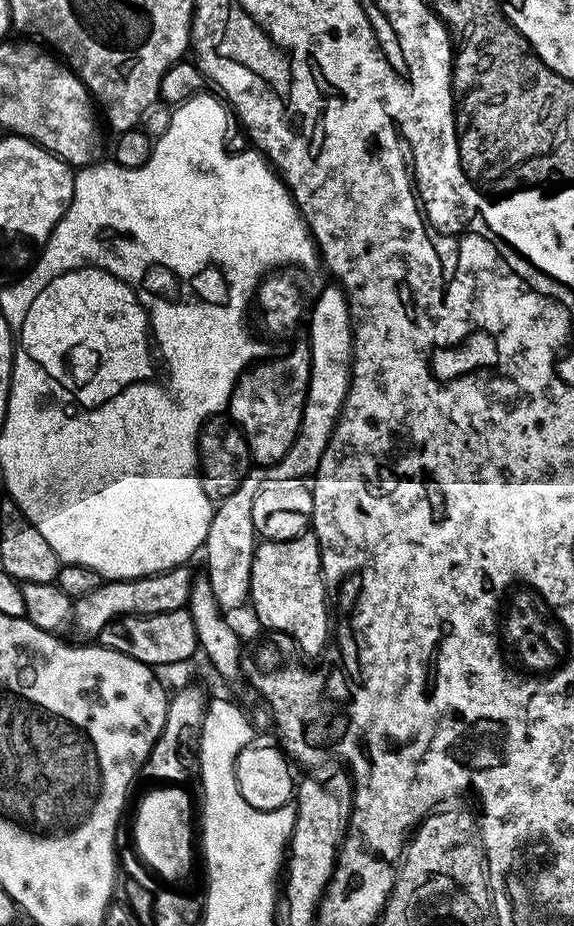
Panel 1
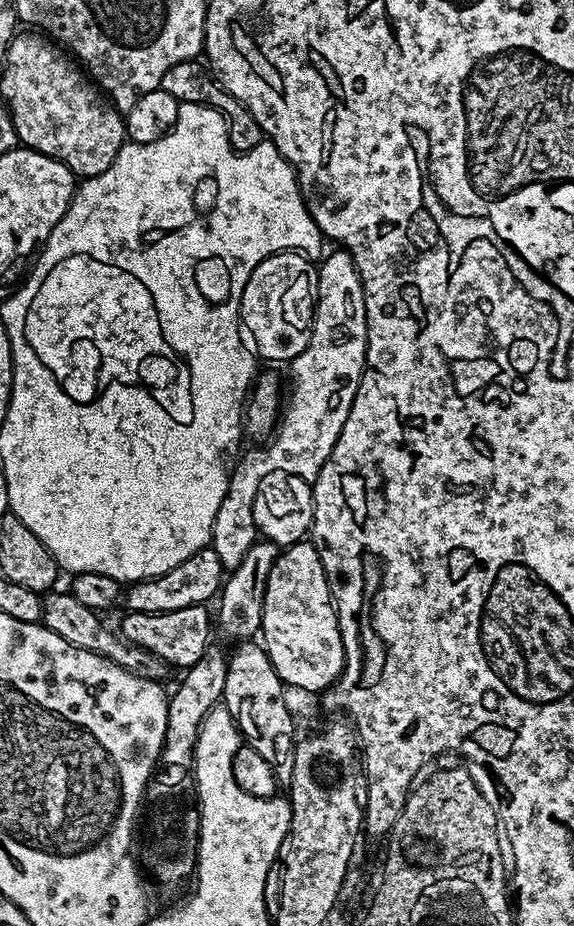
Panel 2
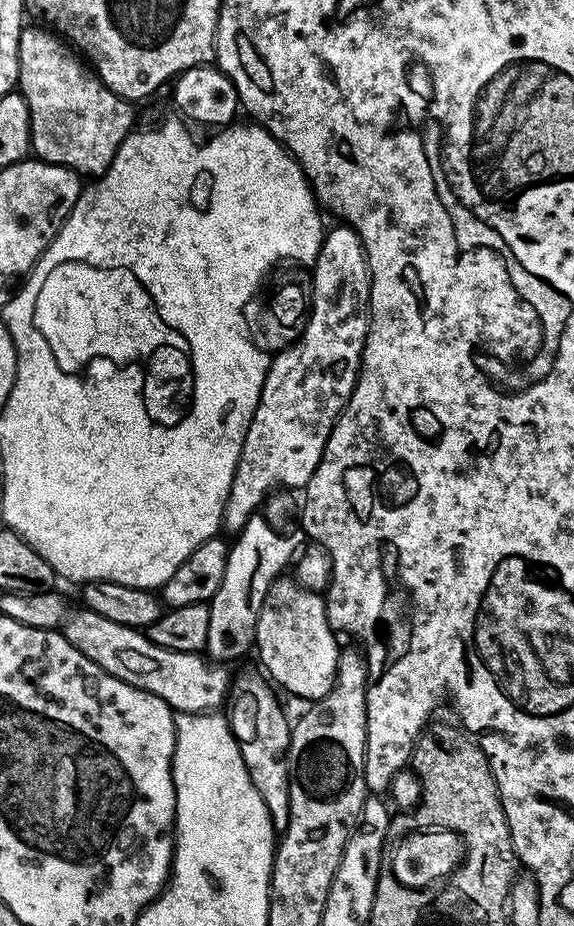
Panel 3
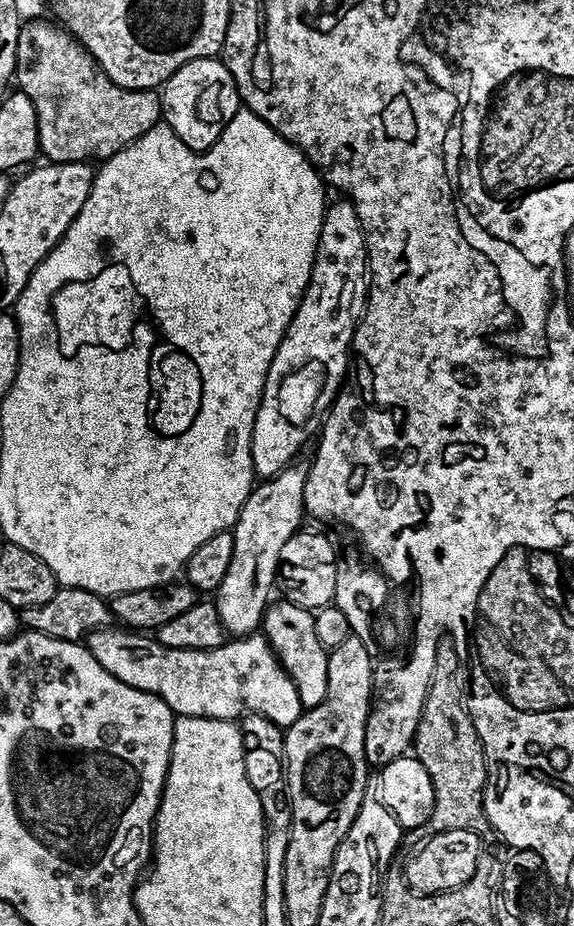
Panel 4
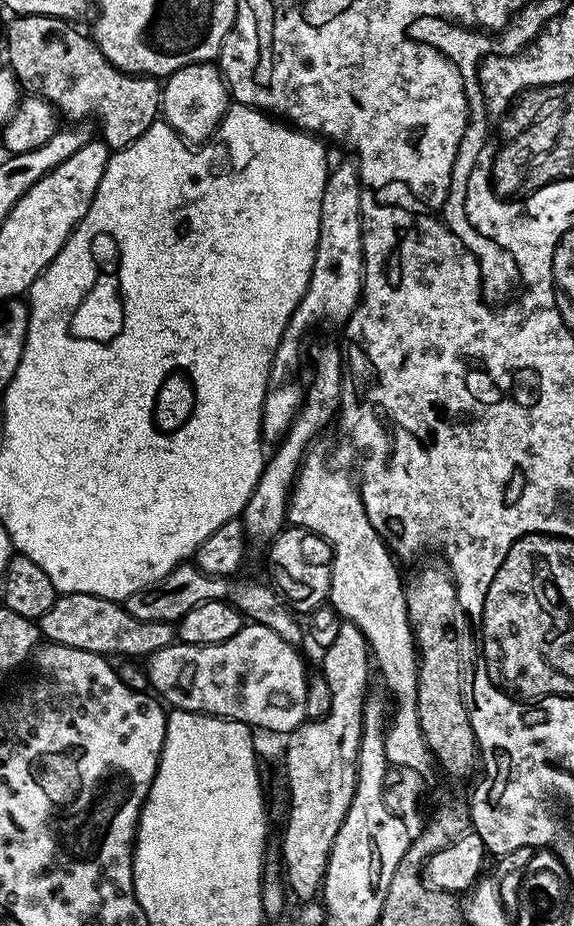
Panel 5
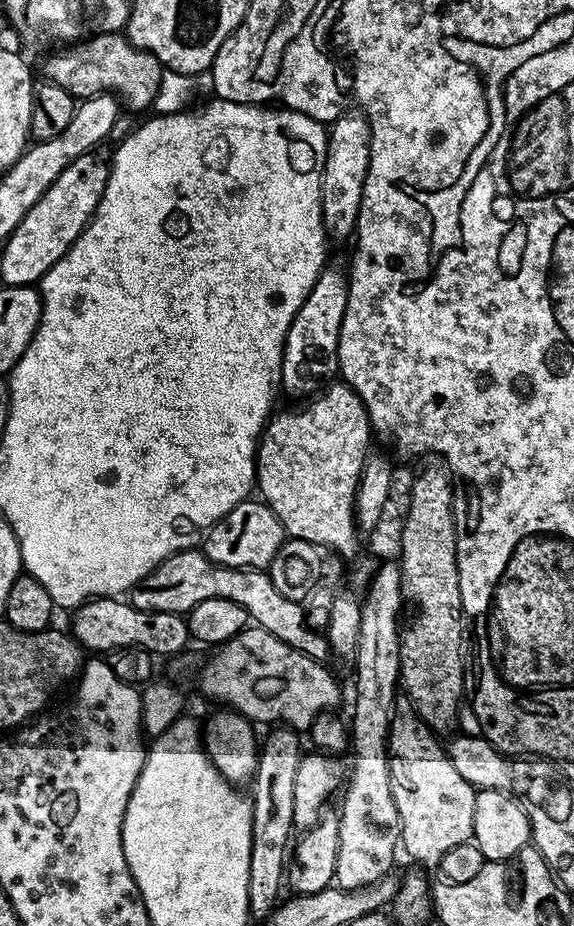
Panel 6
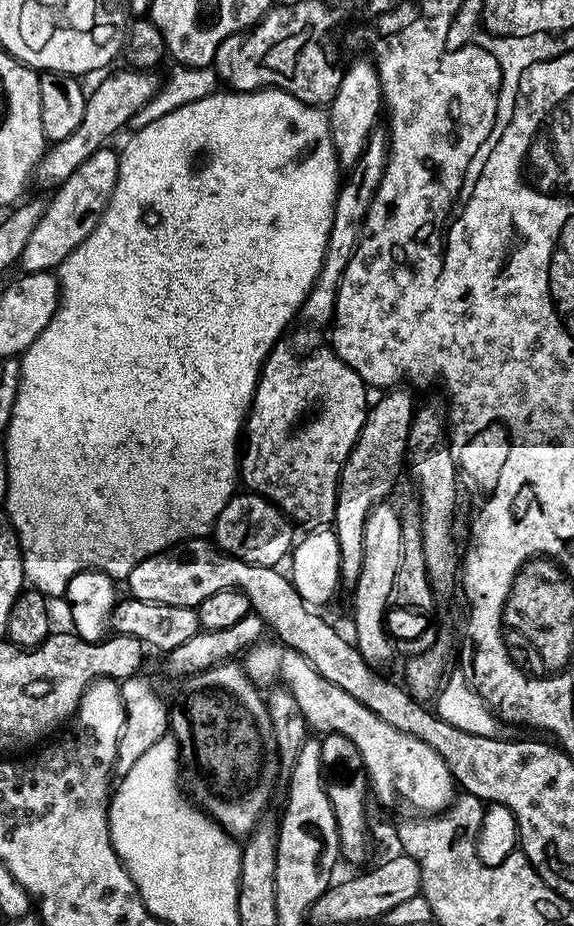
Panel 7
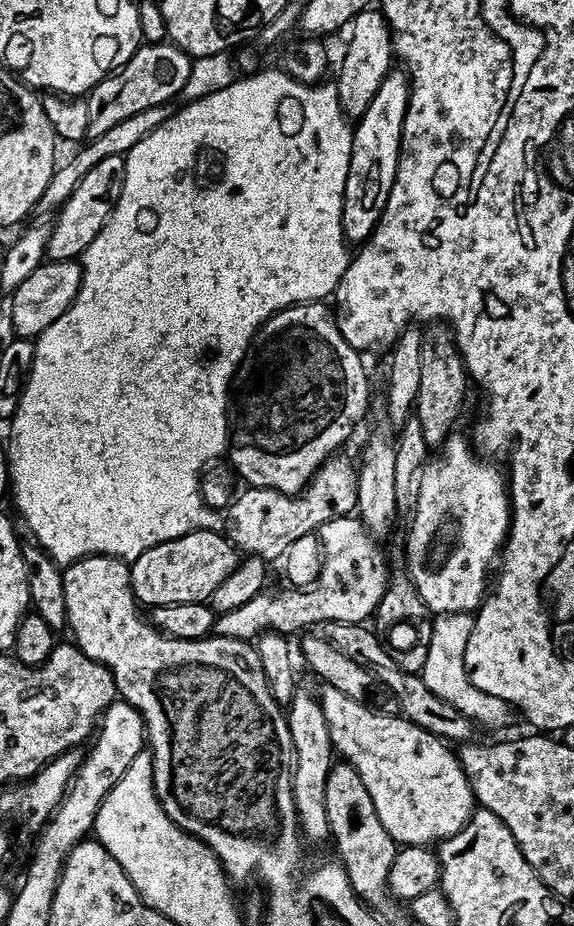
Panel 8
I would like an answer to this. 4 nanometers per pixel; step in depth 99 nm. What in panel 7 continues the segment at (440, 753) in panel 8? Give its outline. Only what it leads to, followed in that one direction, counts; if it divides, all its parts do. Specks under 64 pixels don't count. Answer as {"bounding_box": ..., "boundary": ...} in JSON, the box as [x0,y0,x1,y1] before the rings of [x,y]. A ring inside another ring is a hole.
{"bounding_box":[242,642,458,814],"boundary":[[[279,642],[266,643],[253,644],[243,653],[242,667],[246,675],[257,686],[272,686],[279,681],[283,687],[291,688],[313,733],[337,732],[350,738],[350,742],[354,742],[362,754],[368,786],[375,799],[377,796],[384,804],[396,804],[399,800],[405,800],[424,814],[443,812],[451,805],[458,785],[452,779],[446,762],[442,762],[442,758],[438,758],[438,754],[434,754],[426,742],[410,734],[402,734],[402,730],[394,730],[394,726],[382,722],[382,718],[366,710],[358,698],[326,682],[326,678],[322,678],[322,674],[318,674],[318,670],[314,670],[314,666],[310,666],[310,662],[306,662],[306,658],[302,658],[302,654],[293,648],[285,648]]]}

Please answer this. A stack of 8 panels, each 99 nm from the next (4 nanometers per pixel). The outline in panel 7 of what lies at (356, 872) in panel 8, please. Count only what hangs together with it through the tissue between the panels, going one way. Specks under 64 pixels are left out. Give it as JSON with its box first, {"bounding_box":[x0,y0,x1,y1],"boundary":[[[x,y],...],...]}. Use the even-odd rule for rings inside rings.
{"bounding_box":[320,732,370,864],"boundary":[[[329,732],[320,740],[322,746],[322,774],[326,798],[330,798],[330,810],[334,810],[334,822],[338,826],[340,855],[352,864],[360,864],[368,856],[368,806],[370,789],[368,775],[364,772],[362,754],[350,738],[337,732]]]}

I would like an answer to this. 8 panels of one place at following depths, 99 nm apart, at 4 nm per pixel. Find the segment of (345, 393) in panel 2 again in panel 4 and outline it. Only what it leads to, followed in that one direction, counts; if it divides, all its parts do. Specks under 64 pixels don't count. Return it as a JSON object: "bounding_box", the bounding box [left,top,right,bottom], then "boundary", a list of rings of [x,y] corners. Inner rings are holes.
{"bounding_box":[252,198,368,478],"boundary":[[[336,198],[324,210],[322,230],[318,234],[318,246],[314,254],[314,266],[304,296],[296,308],[294,318],[288,323],[282,342],[270,362],[258,414],[254,418],[252,431],[252,471],[257,477],[267,478],[278,474],[319,433],[324,426],[324,417],[336,401],[340,389],[350,372],[350,349],[356,333],[356,325],[364,314],[368,299],[368,249],[364,247],[364,231],[354,210],[352,201]]]}

